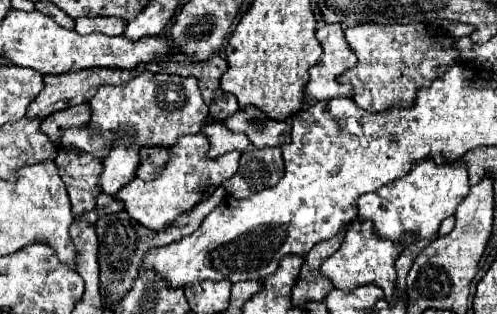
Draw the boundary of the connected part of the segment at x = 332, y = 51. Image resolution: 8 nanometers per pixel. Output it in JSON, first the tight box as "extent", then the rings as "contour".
{"extent":[305,25,357,101],"contour":[[[323,25],[315,33],[317,41],[323,47],[323,55],[315,67],[309,69],[309,83],[305,85],[305,95],[313,101],[329,101],[335,97],[353,97],[351,85],[343,85],[337,81],[341,73],[351,69],[357,63],[355,53],[349,49],[343,27]]]}

